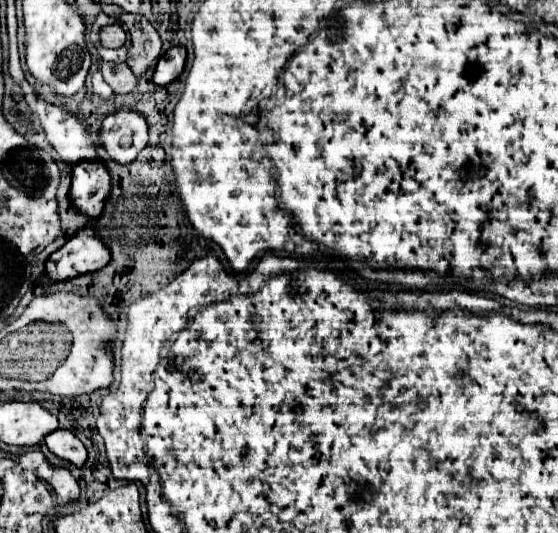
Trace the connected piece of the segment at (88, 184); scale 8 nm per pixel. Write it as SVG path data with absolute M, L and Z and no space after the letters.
M103 160L79 162L73 168L71 202L79 212L97 218L111 194L111 176Z

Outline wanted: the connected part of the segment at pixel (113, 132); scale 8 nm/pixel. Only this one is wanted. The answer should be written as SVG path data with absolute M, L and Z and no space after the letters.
M119 108L101 126L101 140L109 156L119 164L129 164L147 146L147 120L143 114Z

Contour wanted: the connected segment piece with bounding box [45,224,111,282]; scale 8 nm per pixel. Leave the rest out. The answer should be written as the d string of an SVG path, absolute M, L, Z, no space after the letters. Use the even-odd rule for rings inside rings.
M95 224L91 230L79 230L63 248L53 252L47 260L47 280L69 280L87 272L95 272L109 264L111 252L105 242L97 236Z

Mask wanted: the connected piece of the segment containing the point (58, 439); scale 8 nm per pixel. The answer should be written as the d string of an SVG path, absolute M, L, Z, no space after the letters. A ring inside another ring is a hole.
M55 430L53 434L47 434L45 438L47 448L57 454L59 458L75 464L75 466L83 466L87 460L87 450L81 444L81 440L69 432L69 430Z

